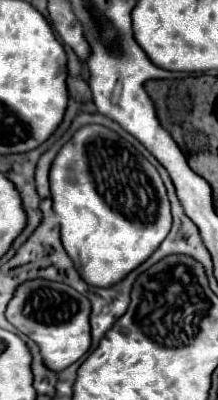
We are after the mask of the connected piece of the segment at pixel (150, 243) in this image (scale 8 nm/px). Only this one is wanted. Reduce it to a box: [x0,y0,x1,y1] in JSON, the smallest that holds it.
[49,125,171,287]

